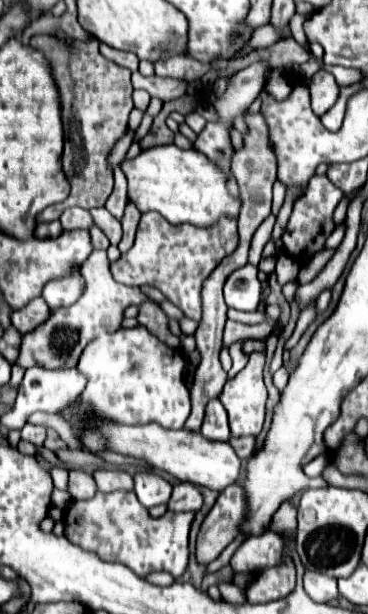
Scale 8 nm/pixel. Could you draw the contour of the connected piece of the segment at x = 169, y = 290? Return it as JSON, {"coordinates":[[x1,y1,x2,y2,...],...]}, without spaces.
{"coordinates":[[148,211,142,215,136,241,130,253,124,253,112,263,112,275,122,285,152,285,164,293,168,301,182,309,190,319,202,319,202,283,214,271,214,267,230,255,238,245,236,219,222,219,210,229,194,225,170,225,160,213]]}

